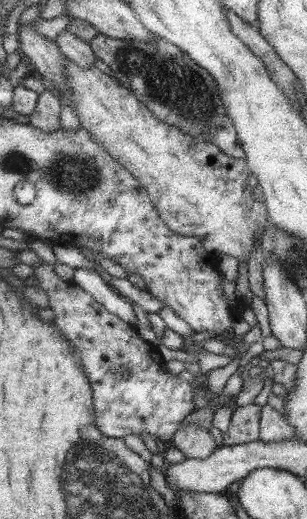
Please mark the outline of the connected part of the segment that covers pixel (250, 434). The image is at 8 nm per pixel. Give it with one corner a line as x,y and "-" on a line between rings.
257,404
237,406
230,417
230,424
222,433
222,445
231,446
254,442
259,439
261,407

